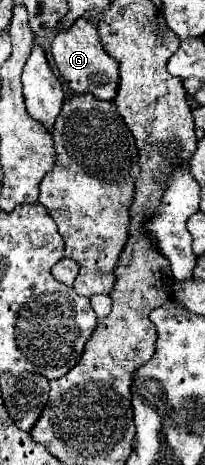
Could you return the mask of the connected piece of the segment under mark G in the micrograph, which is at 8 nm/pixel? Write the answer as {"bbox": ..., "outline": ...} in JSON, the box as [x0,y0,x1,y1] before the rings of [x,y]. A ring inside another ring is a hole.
{"bbox":[52,16,120,100],"outline":[[[80,16],[80,20],[76,20],[72,28],[68,28],[68,32],[58,32],[56,38],[52,40],[52,56],[60,76],[68,82],[68,86],[76,94],[88,92],[100,100],[114,100],[116,88],[120,84],[118,62],[104,52],[98,36],[98,28],[92,24],[92,20]]]}

